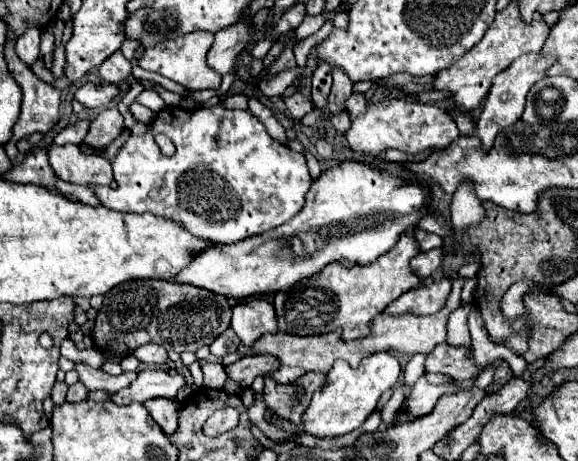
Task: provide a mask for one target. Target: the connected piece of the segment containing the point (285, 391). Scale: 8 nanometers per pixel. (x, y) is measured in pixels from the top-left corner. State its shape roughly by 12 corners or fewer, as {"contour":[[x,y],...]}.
{"contour":[[308,372],[294,384],[266,378],[264,402],[280,418],[296,422],[326,374]]}

